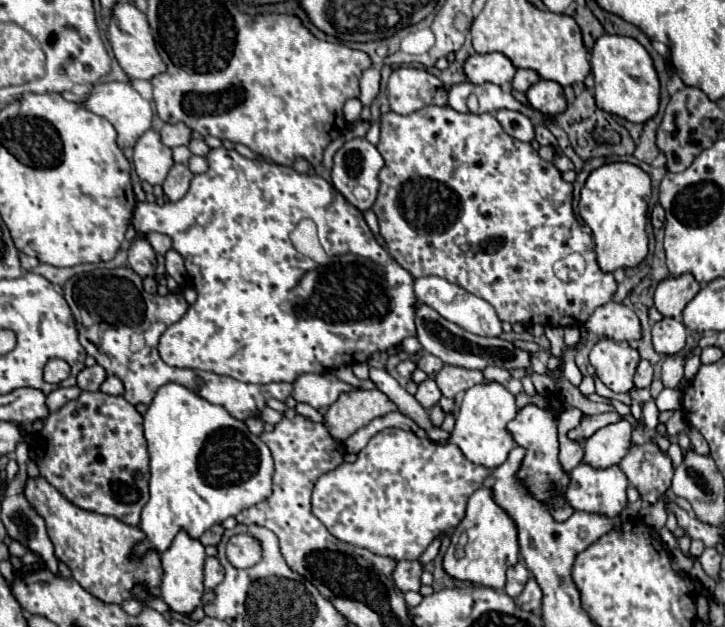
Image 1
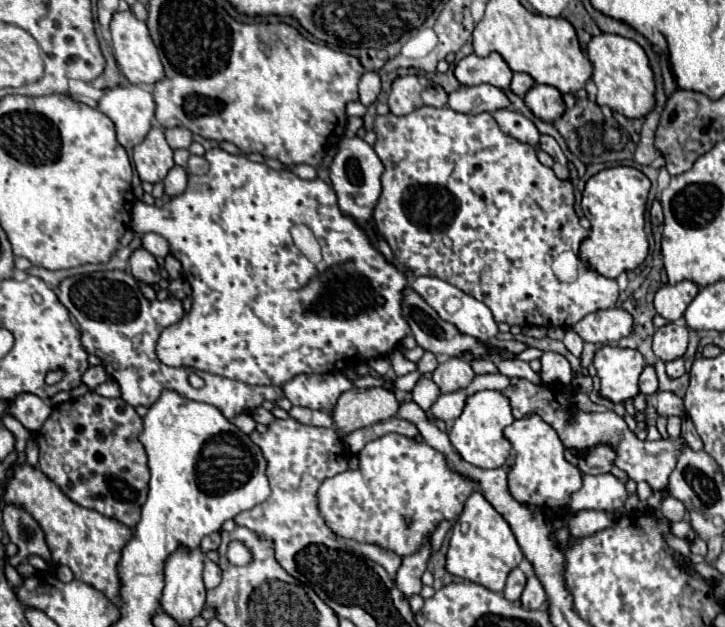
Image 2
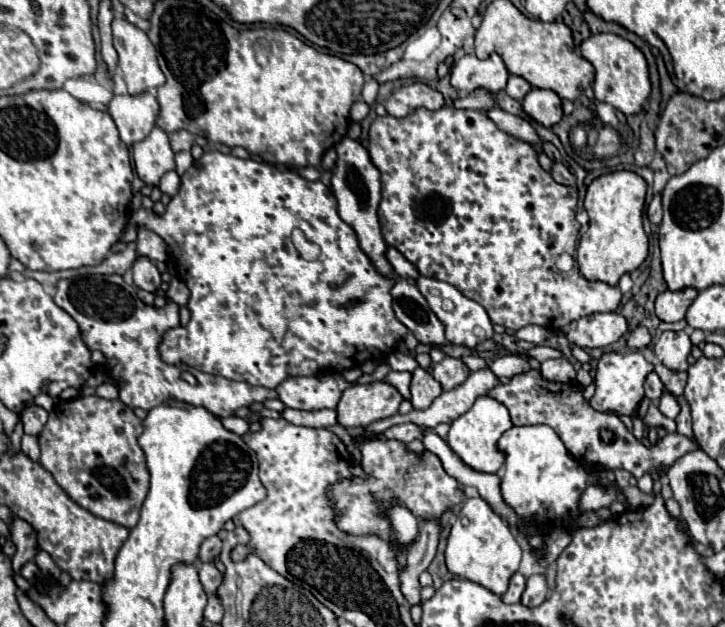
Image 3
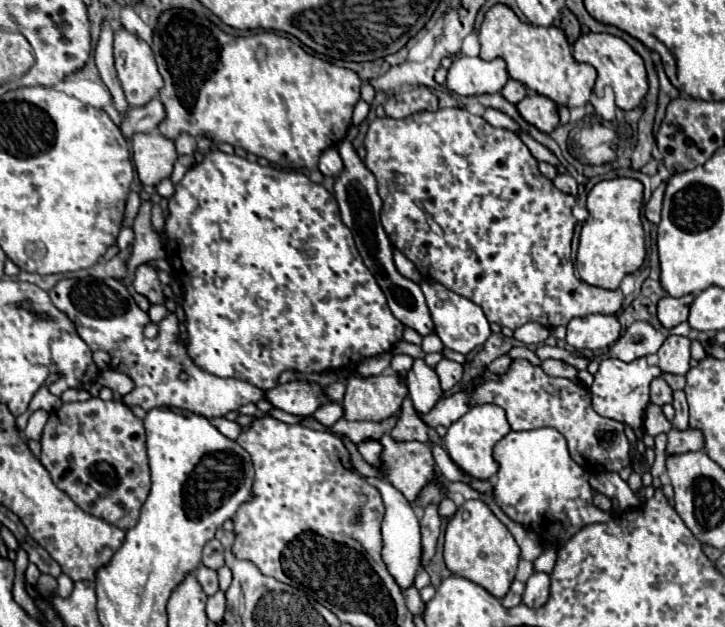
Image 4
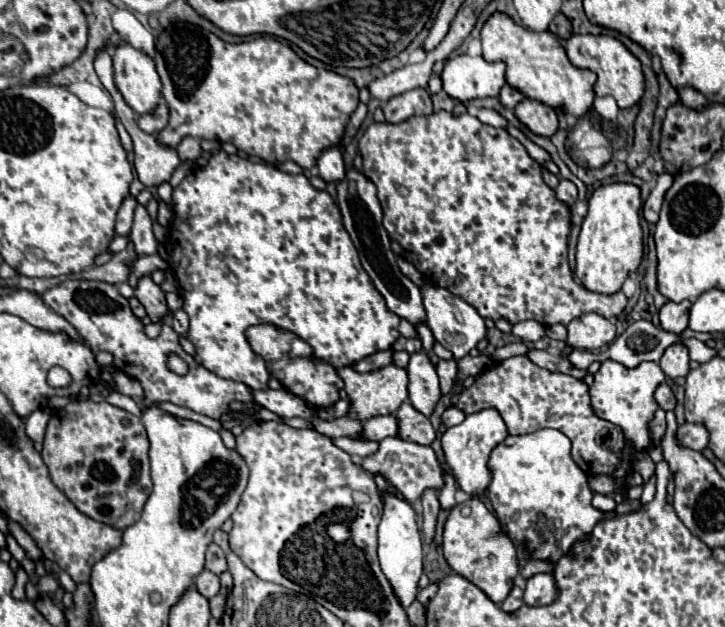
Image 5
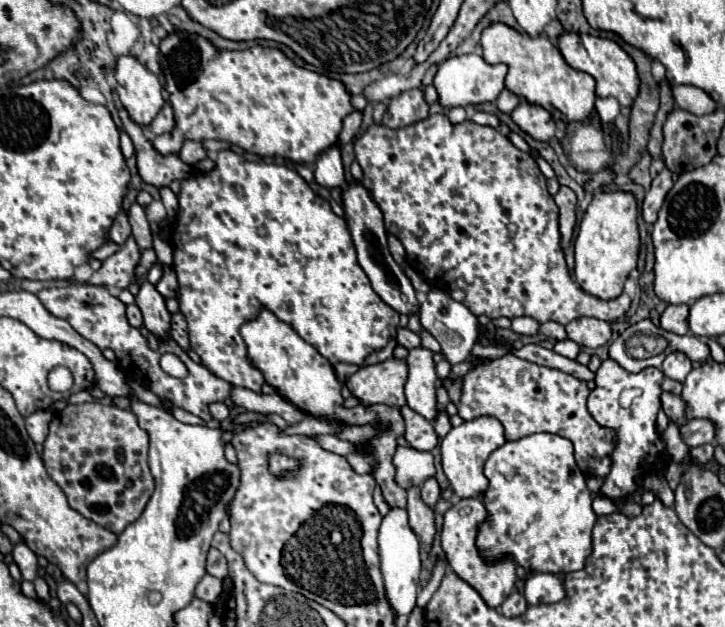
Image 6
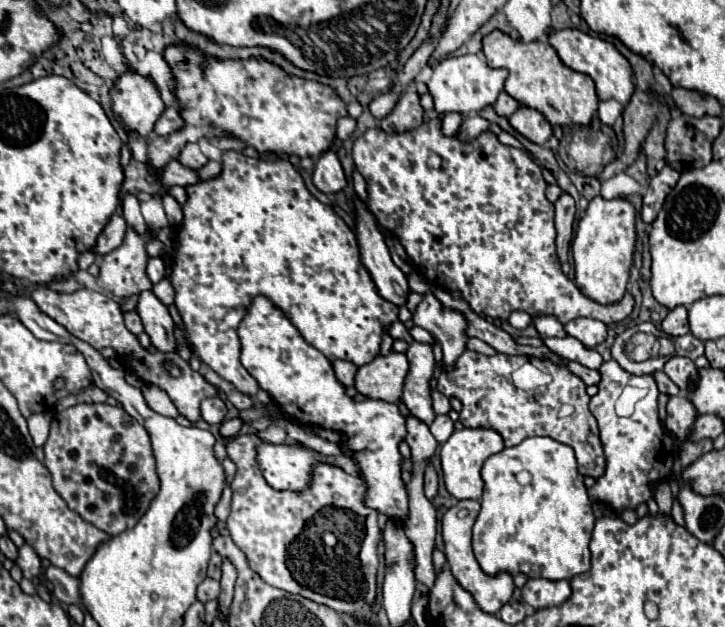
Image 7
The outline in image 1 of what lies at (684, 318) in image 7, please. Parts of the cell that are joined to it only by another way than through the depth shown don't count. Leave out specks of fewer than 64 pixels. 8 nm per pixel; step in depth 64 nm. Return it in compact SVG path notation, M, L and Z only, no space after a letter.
M692 274L664 278L654 294L654 306L662 316L680 316L684 306L698 294L700 284Z

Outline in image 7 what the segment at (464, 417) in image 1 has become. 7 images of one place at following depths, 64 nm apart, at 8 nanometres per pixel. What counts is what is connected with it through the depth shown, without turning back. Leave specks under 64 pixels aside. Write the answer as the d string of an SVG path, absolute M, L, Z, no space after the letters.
M462 428L462 430L454 430L452 436L442 444L440 450L440 458L442 458L442 470L444 470L444 482L448 492L458 498L458 500L478 500L482 496L482 476L480 476L480 468L482 464L496 452L504 450L504 440L502 436L492 430L492 428Z

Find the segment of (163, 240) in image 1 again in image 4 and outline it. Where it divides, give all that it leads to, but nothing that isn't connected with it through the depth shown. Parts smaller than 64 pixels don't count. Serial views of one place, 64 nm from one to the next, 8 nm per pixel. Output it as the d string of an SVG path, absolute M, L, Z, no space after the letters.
M142 202L140 212L138 212L138 216L134 220L134 226L132 226L134 234L136 234L136 240L132 244L132 256L128 260L128 282L132 280L134 270L140 264L164 258L164 242L152 228L152 206L152 202Z

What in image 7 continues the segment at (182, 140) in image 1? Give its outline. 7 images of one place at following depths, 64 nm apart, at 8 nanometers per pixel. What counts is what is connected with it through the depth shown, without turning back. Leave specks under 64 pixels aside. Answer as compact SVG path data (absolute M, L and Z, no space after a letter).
M186 144L184 150L180 152L178 160L180 160L186 168L192 168L192 170L200 170L200 168L208 162L208 158L206 158L206 156L202 154L202 150L198 148L198 144Z

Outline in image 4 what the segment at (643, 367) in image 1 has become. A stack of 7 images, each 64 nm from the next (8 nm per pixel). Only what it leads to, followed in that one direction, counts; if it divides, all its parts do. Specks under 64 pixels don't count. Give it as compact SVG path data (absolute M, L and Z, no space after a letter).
M654 378L650 382L650 402L664 406L666 402L672 402L672 390L662 378Z

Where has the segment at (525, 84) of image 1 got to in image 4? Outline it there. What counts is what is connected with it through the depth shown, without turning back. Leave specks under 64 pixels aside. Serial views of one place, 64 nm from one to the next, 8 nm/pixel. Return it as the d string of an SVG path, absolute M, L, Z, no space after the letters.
M508 80L506 82L506 86L502 88L502 94L504 94L504 98L508 100L508 102L512 102L512 104L518 104L526 94L528 94L528 88L522 84L522 82L518 82L518 80Z

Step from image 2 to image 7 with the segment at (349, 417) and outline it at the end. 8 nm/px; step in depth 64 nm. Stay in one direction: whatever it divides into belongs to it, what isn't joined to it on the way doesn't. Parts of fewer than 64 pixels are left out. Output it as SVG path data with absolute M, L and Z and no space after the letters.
M392 352L388 356L376 356L372 362L358 368L354 388L366 398L396 404L401 414L406 417L410 415L408 408L402 403L402 386L406 374L408 360L404 354Z

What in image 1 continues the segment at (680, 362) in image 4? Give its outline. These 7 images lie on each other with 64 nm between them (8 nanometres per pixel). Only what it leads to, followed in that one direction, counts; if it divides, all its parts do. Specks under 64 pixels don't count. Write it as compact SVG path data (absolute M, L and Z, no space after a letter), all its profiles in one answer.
M662 318L652 324L652 342L660 354L676 354L686 346L686 328L676 318Z

